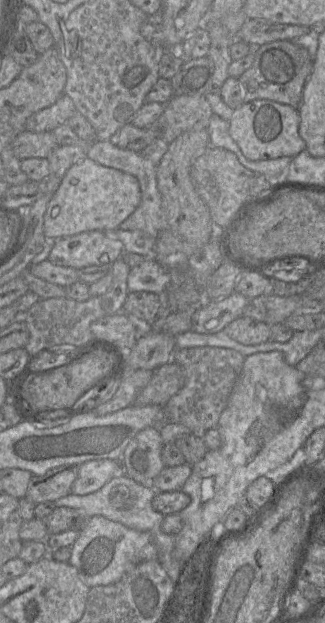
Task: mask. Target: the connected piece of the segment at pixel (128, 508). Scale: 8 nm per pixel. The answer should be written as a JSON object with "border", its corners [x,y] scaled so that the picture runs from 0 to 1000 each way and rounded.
{"border":[[[382,761],[348,766],[295,790],[268,795],[212,793],[169,804],[169,811],[172,815],[209,814],[255,820],[268,833],[308,827],[342,836],[372,839],[394,848],[462,856],[486,883],[483,899],[532,934],[551,925],[563,905],[551,904],[532,894],[542,859],[511,857],[498,852],[495,844],[505,827],[477,820],[468,812],[468,804],[480,791],[474,783],[440,780]]]}

